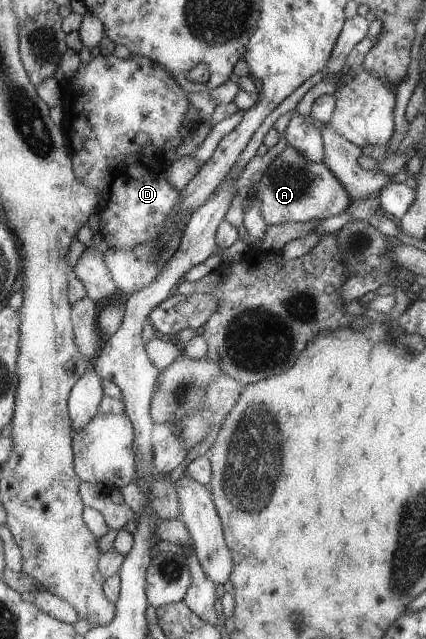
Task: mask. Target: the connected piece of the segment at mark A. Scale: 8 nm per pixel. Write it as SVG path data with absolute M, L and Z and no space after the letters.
M289 145L267 167L257 192L262 197L262 214L269 226L327 219L343 213L353 202L343 183L324 162L312 162Z

